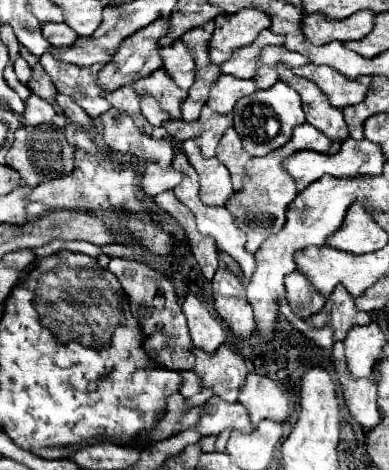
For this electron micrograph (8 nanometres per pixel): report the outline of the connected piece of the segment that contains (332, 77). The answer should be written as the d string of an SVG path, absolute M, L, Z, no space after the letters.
M316 64L292 68L292 74L316 82L316 86L320 86L320 90L324 90L324 94L336 108L344 108L344 106L362 102L366 98L366 92L368 92L370 80L372 80L370 76L360 76L360 78L350 80L330 66L316 66Z

